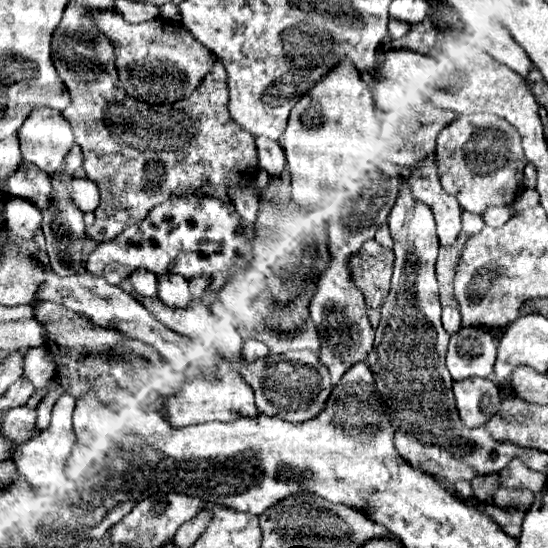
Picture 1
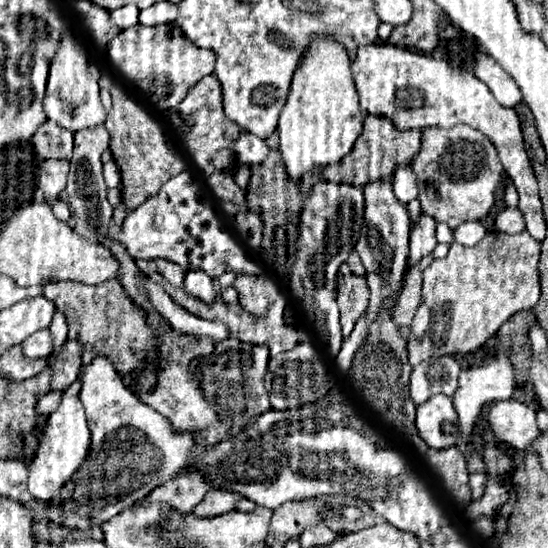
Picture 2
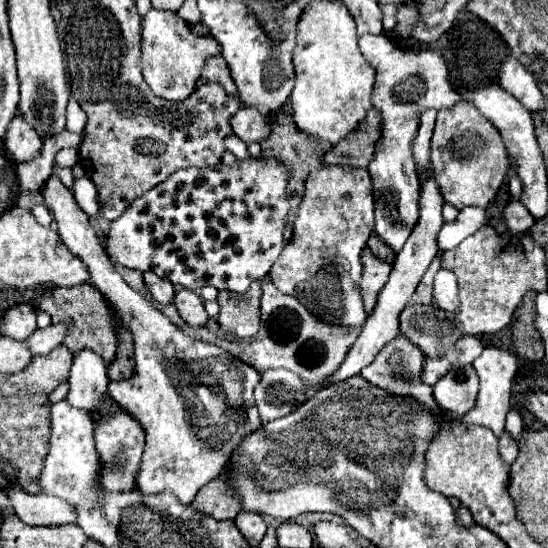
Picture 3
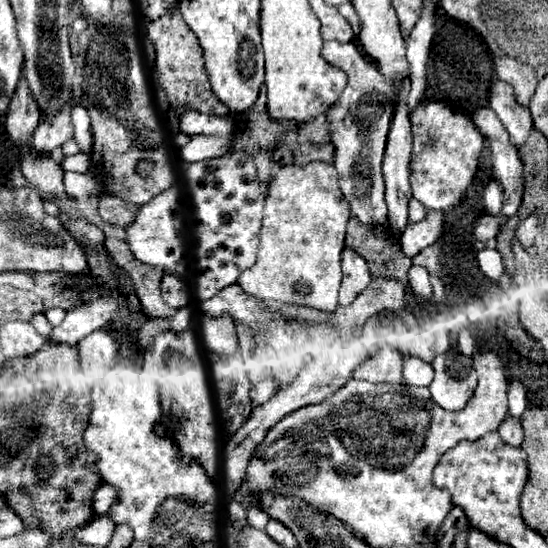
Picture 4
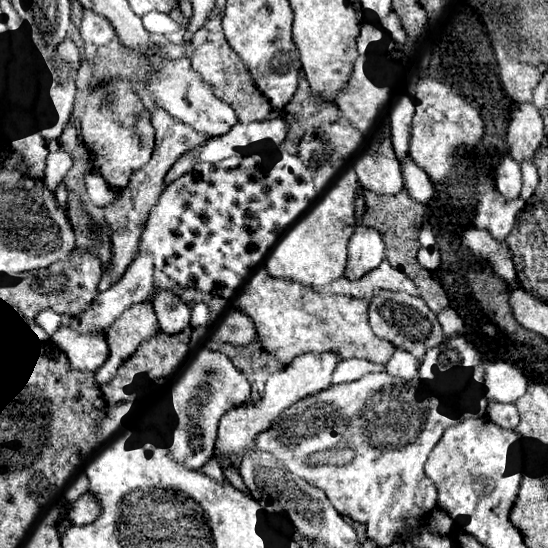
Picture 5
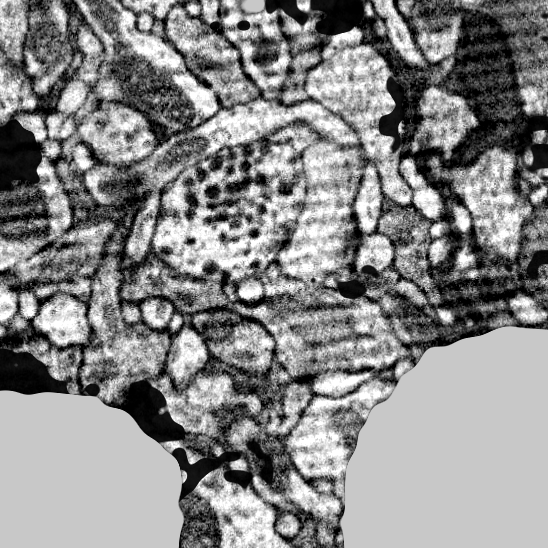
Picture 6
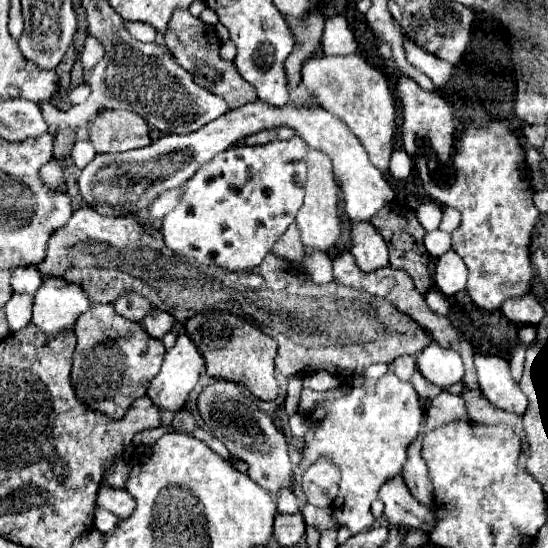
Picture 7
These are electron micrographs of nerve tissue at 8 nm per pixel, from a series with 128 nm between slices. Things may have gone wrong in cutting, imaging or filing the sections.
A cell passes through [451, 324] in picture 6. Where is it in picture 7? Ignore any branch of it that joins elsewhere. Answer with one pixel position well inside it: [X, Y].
[438, 303]

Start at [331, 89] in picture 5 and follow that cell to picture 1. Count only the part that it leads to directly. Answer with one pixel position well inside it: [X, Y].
[327, 133]

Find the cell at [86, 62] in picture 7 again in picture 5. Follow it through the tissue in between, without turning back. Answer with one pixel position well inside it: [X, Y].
[93, 29]

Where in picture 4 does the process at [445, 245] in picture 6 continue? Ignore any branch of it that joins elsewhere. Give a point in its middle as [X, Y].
[419, 281]

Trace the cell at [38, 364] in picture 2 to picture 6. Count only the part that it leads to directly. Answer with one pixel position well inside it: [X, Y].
[0, 300]

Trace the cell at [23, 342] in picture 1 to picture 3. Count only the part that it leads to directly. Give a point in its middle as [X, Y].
[19, 323]

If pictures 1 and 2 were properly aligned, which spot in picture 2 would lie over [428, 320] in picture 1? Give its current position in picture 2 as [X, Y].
[399, 345]

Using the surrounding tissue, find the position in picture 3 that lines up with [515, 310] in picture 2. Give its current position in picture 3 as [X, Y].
[534, 295]

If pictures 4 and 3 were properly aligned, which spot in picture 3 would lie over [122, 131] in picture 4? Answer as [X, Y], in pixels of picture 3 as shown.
[112, 132]

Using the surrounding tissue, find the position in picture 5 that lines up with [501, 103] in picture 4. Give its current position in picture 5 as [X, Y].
[505, 87]

